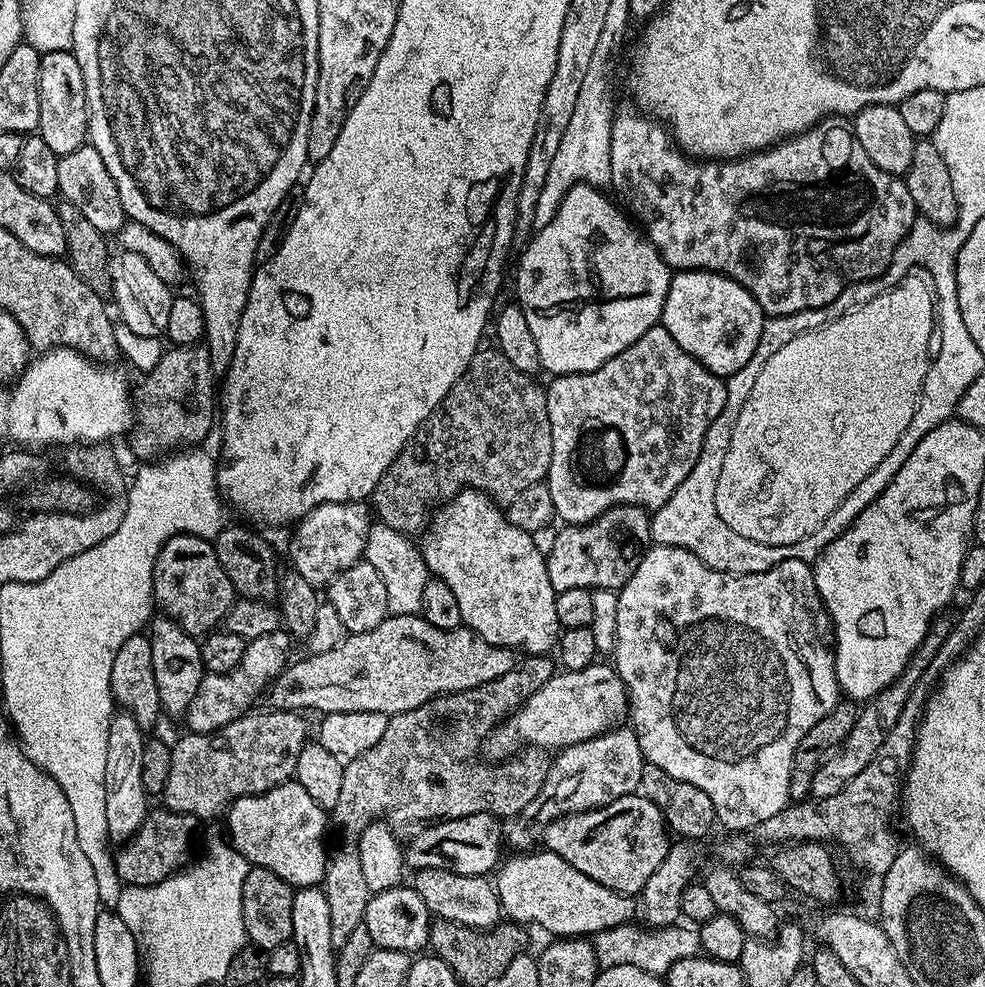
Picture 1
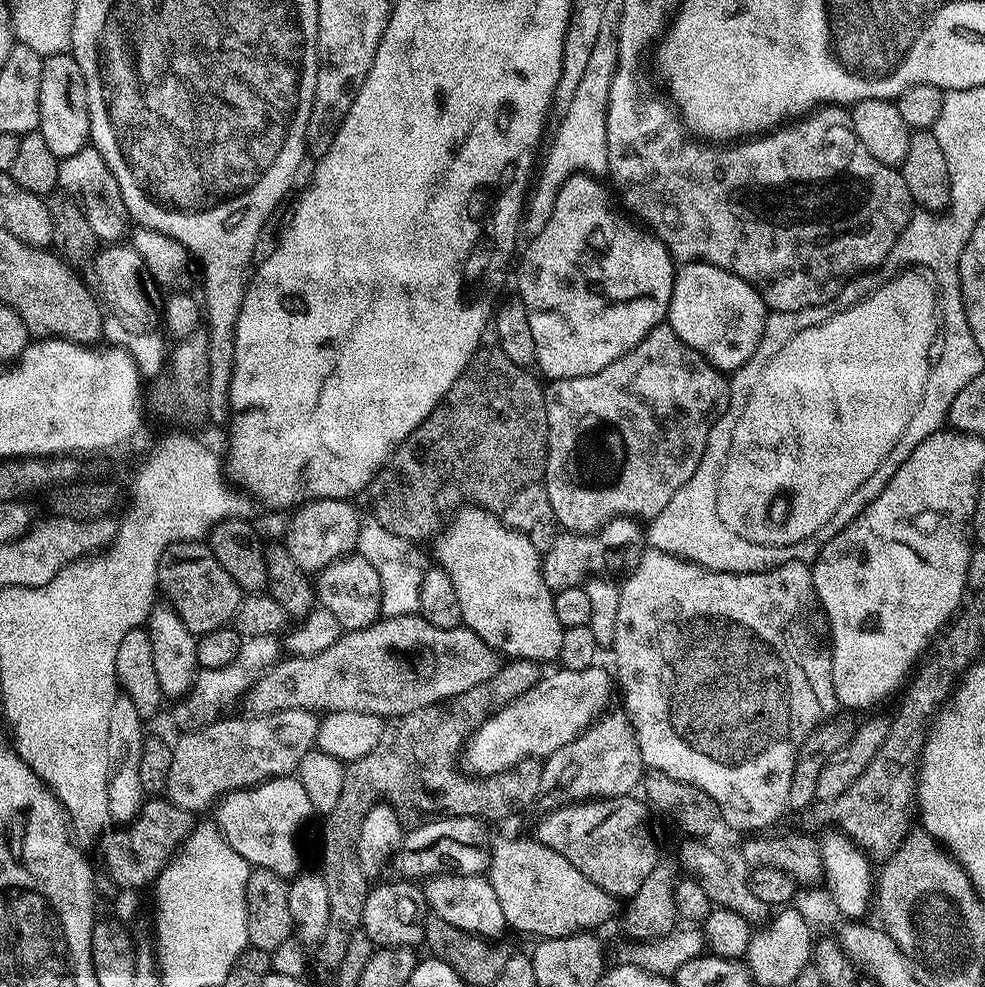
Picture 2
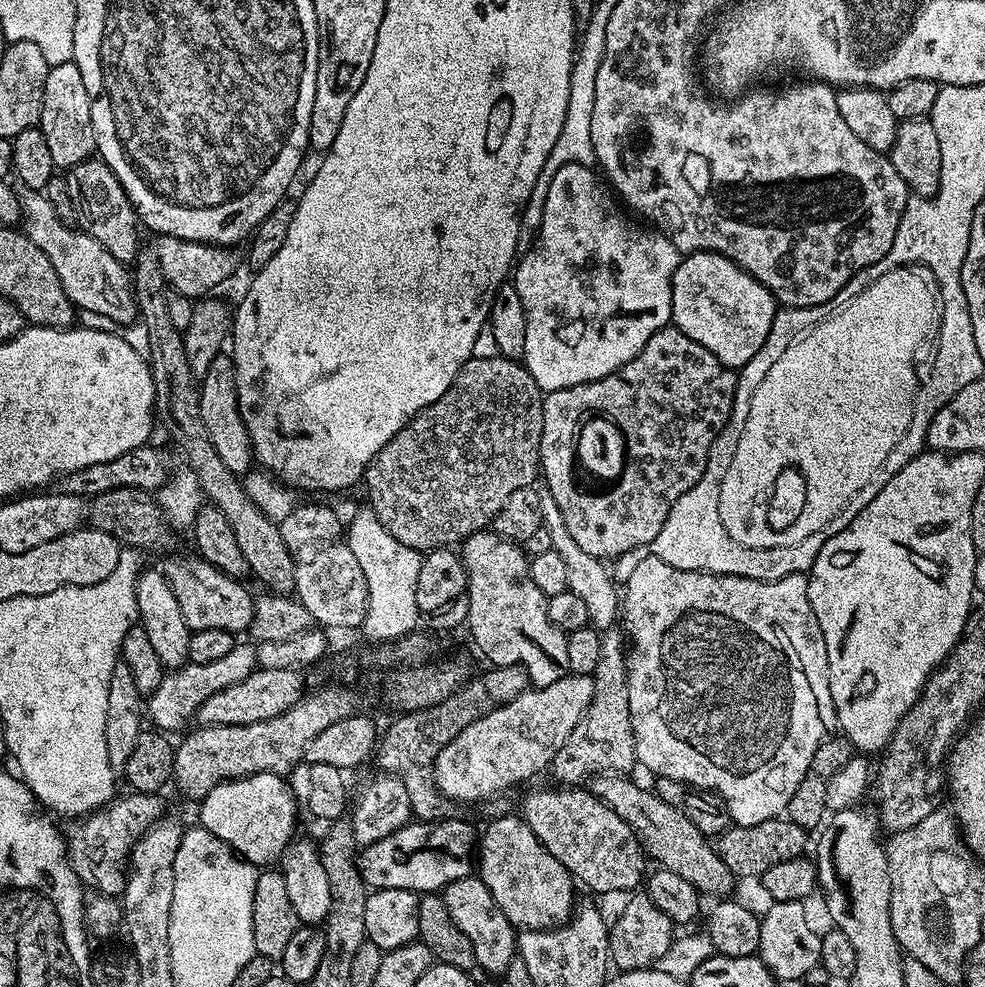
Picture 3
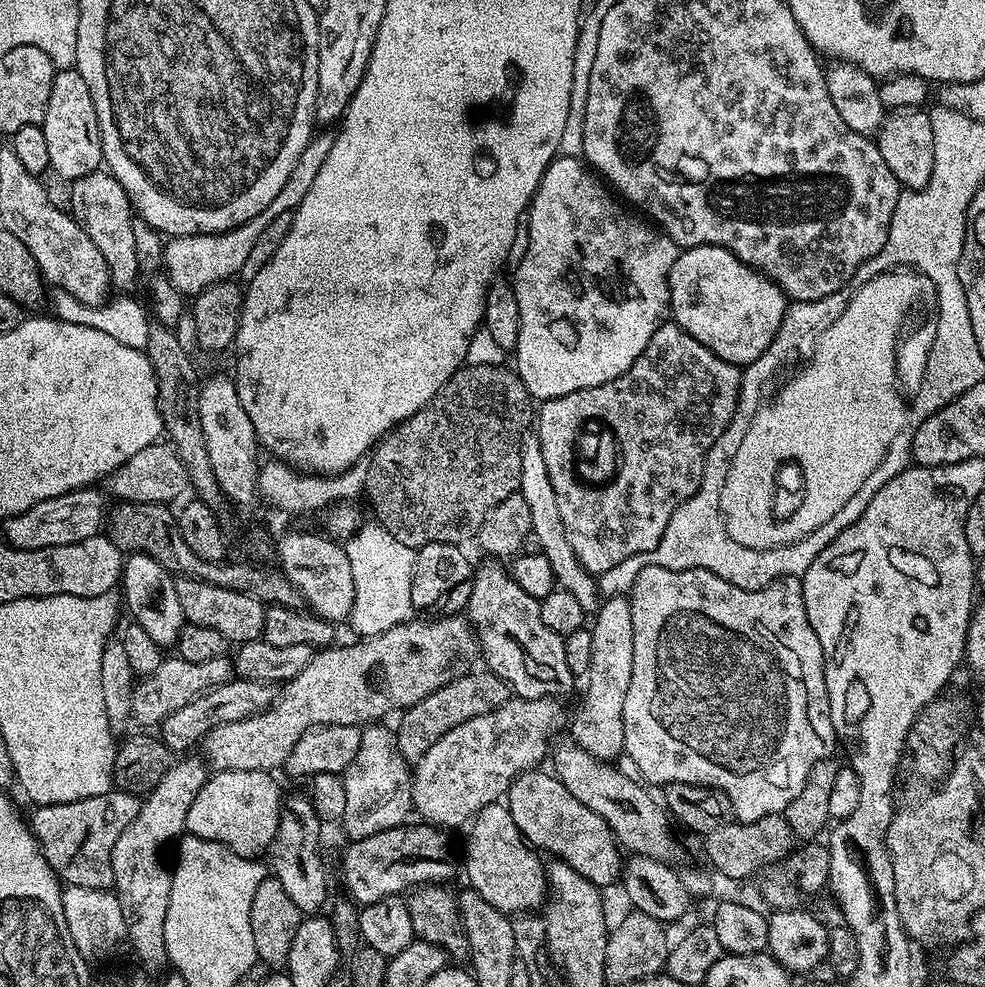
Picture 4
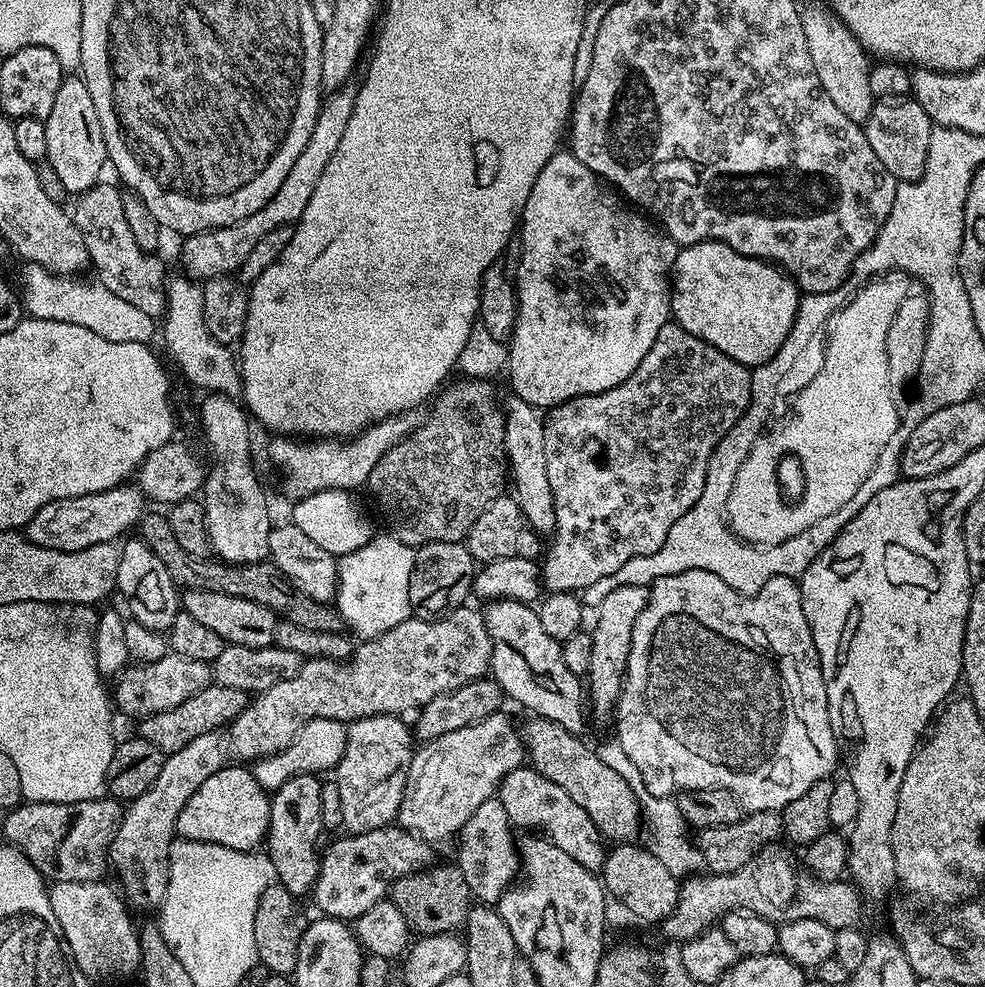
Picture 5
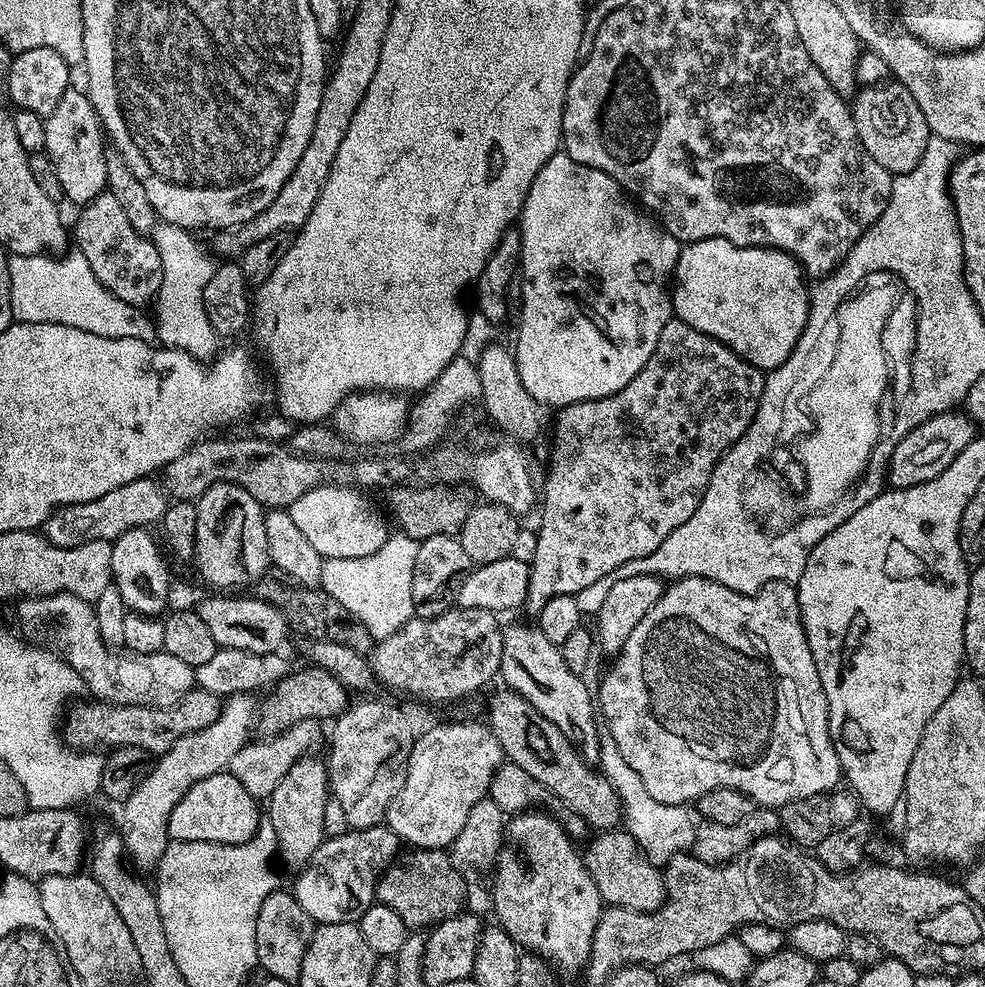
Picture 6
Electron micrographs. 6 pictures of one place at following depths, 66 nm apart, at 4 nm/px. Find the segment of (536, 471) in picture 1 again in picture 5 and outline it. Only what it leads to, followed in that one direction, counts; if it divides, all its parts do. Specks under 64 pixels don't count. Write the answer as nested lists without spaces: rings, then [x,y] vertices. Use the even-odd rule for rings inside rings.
[[[464,378],[461,381],[461,384],[449,383],[435,399],[436,405],[428,421],[425,424],[423,421],[411,436],[382,454],[370,472],[367,491],[372,491],[381,514],[388,519],[392,527],[389,528],[391,535],[397,536],[404,544],[419,546],[434,542],[459,544],[467,541],[470,526],[478,522],[478,514],[482,514],[482,510],[486,510],[486,506],[490,506],[490,502],[497,500],[505,491],[506,453],[501,401],[496,401],[496,392],[487,379]]]

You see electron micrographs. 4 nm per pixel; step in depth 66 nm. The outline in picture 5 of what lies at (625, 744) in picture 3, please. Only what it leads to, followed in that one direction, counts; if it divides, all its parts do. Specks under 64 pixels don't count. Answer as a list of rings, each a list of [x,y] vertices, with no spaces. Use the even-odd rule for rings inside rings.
[[[623,584],[618,586],[618,590],[606,594],[606,598],[602,598],[602,602],[594,609],[596,621],[590,624],[594,650],[590,657],[590,670],[586,677],[586,696],[590,701],[591,711],[593,708],[600,720],[606,719],[607,716],[609,719],[610,714],[616,711],[616,703],[624,685],[624,675],[628,665],[628,645],[632,627],[638,614],[642,614],[647,601],[647,587]]]

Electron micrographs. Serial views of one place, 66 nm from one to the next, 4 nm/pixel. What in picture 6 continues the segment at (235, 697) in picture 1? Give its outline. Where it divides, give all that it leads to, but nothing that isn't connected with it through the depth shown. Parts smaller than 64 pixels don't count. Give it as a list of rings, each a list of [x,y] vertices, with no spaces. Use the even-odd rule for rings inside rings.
[[[74,594],[30,596],[21,599],[16,606],[16,620],[20,623],[23,639],[39,642],[63,656],[65,662],[84,679],[85,689],[101,702],[155,708],[174,706],[174,702],[197,687],[196,669],[174,658],[174,654],[164,651],[154,654],[128,652],[119,656],[119,651],[104,644],[93,605]]]

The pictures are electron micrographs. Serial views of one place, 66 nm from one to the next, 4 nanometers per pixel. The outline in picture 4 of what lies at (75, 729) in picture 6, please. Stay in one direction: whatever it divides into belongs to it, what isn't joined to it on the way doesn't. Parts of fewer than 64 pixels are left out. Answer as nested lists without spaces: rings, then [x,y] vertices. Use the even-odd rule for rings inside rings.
[[[233,678],[222,686],[211,688],[206,694],[194,698],[194,702],[186,702],[174,714],[170,714],[158,726],[158,735],[173,754],[184,754],[187,748],[201,743],[205,736],[218,726],[226,726],[226,722],[242,722],[242,718],[257,716],[272,706],[278,695],[277,689],[271,684]]]

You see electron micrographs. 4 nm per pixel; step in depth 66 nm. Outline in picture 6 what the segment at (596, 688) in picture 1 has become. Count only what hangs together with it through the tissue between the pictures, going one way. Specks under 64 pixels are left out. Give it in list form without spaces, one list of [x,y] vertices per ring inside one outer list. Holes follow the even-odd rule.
[[[487,723],[480,724],[440,724],[429,732],[415,737],[412,754],[402,772],[402,779],[396,789],[396,796],[390,802],[386,817],[386,826],[405,845],[413,849],[447,849],[458,838],[462,825],[466,823],[466,814],[474,802],[488,796],[488,787],[494,778],[496,769],[505,763],[506,757],[498,738],[494,738]]]

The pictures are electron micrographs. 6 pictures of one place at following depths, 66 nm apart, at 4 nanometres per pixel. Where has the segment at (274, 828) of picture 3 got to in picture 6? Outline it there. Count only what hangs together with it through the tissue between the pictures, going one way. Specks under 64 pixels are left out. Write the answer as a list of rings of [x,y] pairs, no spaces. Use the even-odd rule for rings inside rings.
[[[225,770],[202,782],[194,782],[182,802],[170,810],[168,819],[169,841],[214,842],[215,844],[241,844],[250,839],[258,830],[262,819],[262,808],[255,796],[234,778],[231,771]]]

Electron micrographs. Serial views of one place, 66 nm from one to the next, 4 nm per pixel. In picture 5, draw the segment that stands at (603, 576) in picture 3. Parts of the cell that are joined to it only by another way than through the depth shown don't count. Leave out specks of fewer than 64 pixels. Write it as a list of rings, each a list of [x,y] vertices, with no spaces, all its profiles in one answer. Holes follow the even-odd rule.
[[[509,395],[504,410],[504,451],[510,478],[514,480],[514,495],[522,510],[525,521],[536,532],[555,533],[554,494],[550,490],[550,478],[546,475],[546,442],[544,441],[544,421],[541,409],[527,404],[519,396]]]

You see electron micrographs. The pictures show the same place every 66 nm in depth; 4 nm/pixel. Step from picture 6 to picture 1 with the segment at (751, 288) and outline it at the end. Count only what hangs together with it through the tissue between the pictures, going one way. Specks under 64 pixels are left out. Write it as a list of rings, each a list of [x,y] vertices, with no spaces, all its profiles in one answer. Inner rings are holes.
[[[680,270],[668,287],[662,327],[670,330],[670,338],[706,366],[715,376],[734,375],[754,354],[766,317],[756,299],[738,282],[717,272]]]

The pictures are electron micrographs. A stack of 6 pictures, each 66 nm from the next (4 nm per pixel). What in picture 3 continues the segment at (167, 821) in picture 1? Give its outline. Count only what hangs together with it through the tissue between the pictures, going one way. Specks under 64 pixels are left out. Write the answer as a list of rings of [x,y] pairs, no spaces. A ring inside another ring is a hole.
[[[132,792],[128,796],[121,795],[98,808],[94,812],[89,812],[79,822],[73,826],[69,832],[66,832],[66,847],[68,850],[68,861],[72,863],[74,874],[78,874],[81,885],[93,893],[119,898],[124,894],[124,881],[126,879],[126,869],[128,866],[128,857],[132,854],[132,845],[138,842],[142,833],[155,824],[157,820],[165,815],[163,795],[149,794],[146,792]]]

